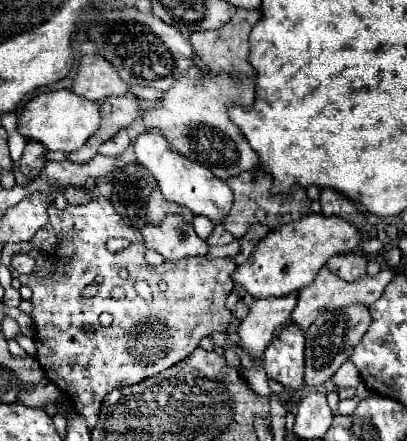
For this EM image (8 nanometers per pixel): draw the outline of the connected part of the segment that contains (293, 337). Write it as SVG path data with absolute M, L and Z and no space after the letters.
M288 323L280 335L270 341L262 359L268 379L288 389L300 389L304 385L304 331Z

